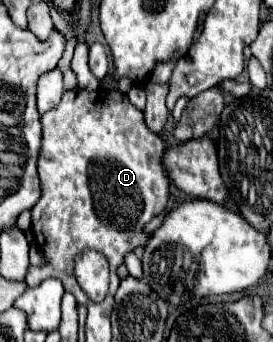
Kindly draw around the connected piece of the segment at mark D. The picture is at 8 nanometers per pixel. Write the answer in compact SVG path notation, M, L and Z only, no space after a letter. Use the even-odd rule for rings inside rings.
M80 88L68 90L62 96L58 108L42 116L42 148L38 158L42 196L30 212L32 212L32 232L36 242L40 242L38 250L44 254L46 264L40 268L30 266L26 284L38 286L46 278L58 278L62 280L66 292L74 294L78 304L88 306L88 318L90 316L98 318L98 312L102 312L104 316L106 310L112 310L114 292L120 284L120 278L116 274L118 266L124 262L124 256L128 252L136 250L138 246L146 246L148 234L144 226L156 214L162 212L168 200L170 180L162 166L164 152L166 152L164 140L146 128L144 116L128 102L126 94L118 92L114 98L110 92L104 90L96 90L96 92L88 92ZM86 248L102 250L102 254L110 262L110 288L100 304L88 304L88 296L84 294L84 290L80 288L80 284L72 274L74 256Z

